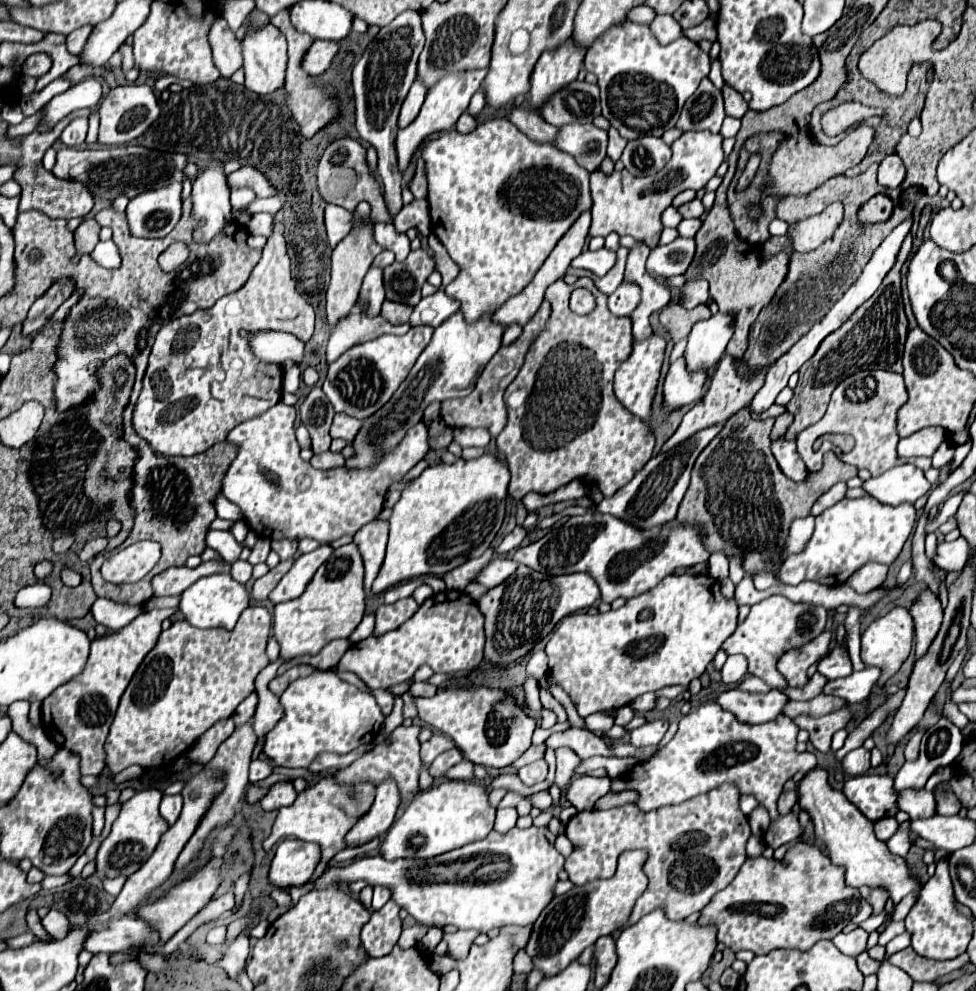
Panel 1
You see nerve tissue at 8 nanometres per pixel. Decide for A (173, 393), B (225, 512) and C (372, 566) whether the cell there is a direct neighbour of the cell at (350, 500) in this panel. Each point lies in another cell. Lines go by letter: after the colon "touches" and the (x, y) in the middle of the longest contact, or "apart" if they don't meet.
A: touches (250, 418)
B: touches (233, 503)
C: touches (363, 525)

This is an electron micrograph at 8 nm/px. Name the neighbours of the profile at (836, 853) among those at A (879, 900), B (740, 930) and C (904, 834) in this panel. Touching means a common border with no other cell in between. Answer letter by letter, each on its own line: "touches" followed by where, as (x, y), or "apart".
A: touches (877, 888)
B: touches (843, 873)
C: touches (892, 852)

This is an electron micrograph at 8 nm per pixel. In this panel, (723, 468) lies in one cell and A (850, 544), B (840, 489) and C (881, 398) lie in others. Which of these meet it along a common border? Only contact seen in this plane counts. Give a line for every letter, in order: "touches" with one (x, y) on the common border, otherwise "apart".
A: touches (780, 568)
B: touches (824, 492)
C: touches (849, 463)

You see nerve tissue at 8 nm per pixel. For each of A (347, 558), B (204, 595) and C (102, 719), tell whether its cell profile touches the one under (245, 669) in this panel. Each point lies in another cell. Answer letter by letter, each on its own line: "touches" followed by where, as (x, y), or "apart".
A: touches (271, 621)
B: touches (218, 626)
C: touches (140, 664)

